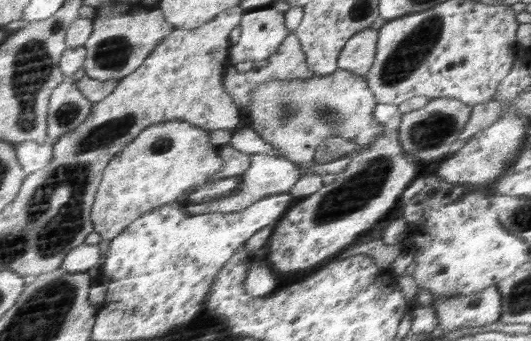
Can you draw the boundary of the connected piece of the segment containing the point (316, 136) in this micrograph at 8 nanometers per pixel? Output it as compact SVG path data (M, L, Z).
M340 68L331 75L316 75L305 82L269 80L251 92L251 99L249 128L257 131L267 143L277 145L279 156L283 159L299 165L299 180L289 191L298 199L314 195L325 186L322 177L311 172L311 163L315 160L316 148L321 141L331 136L341 136L360 148L379 139L385 131L384 126L374 118L378 102L371 85L363 75Z

